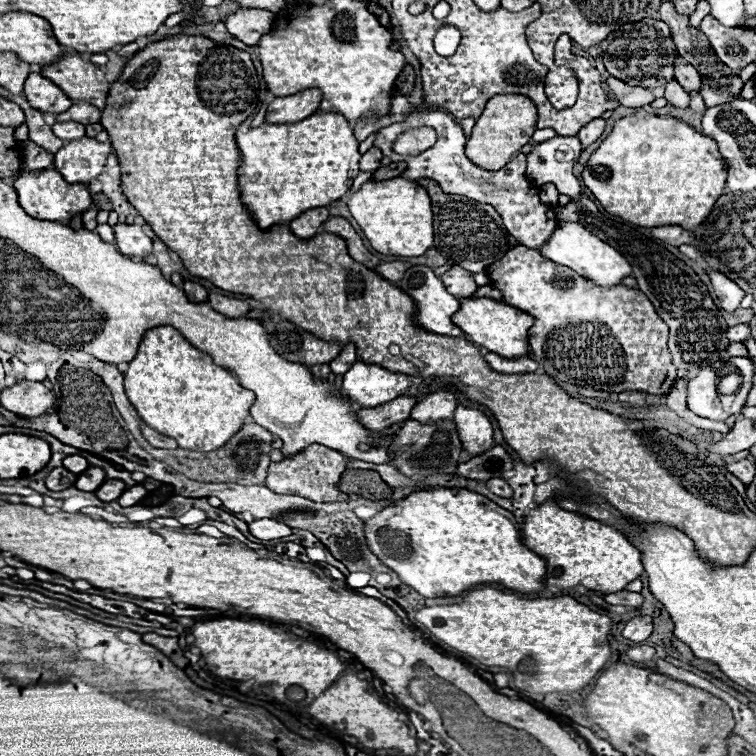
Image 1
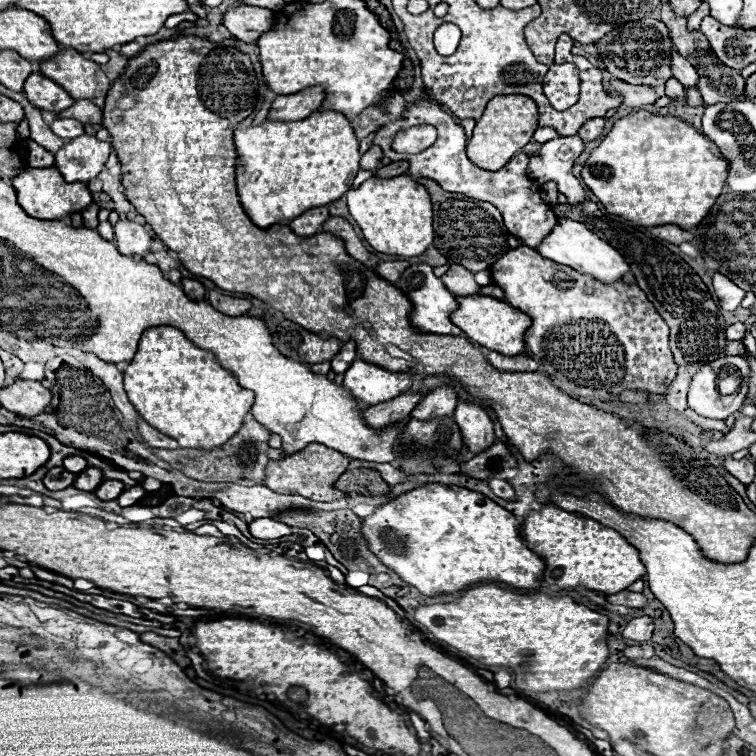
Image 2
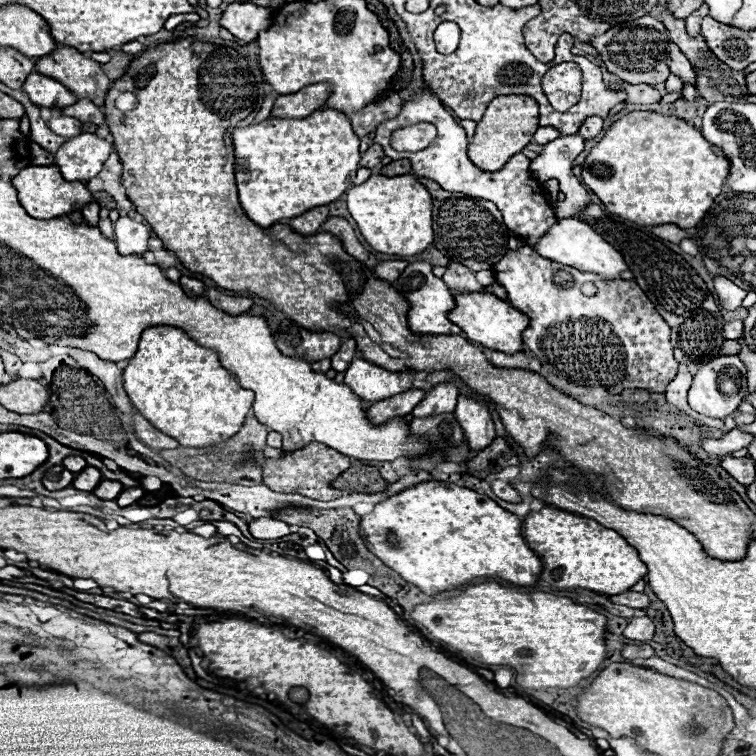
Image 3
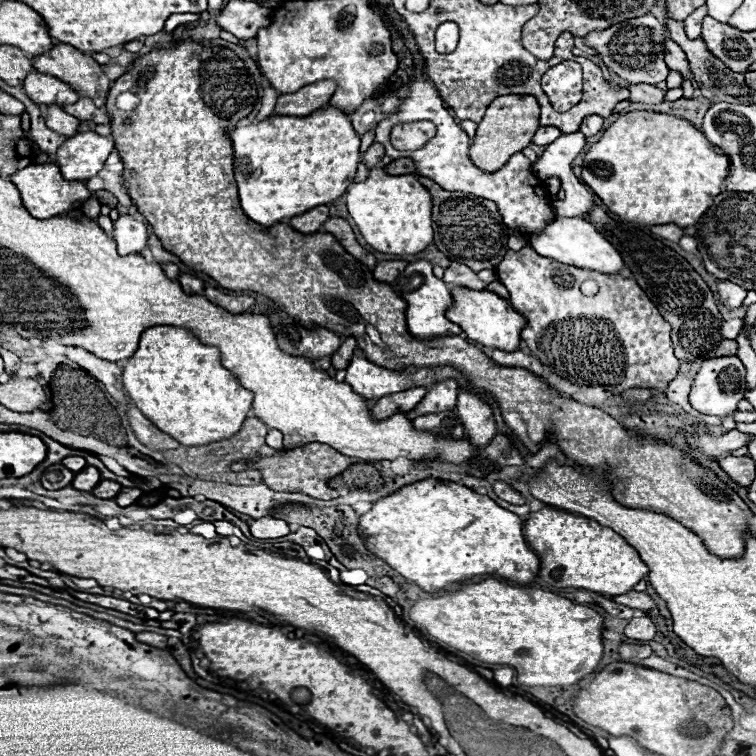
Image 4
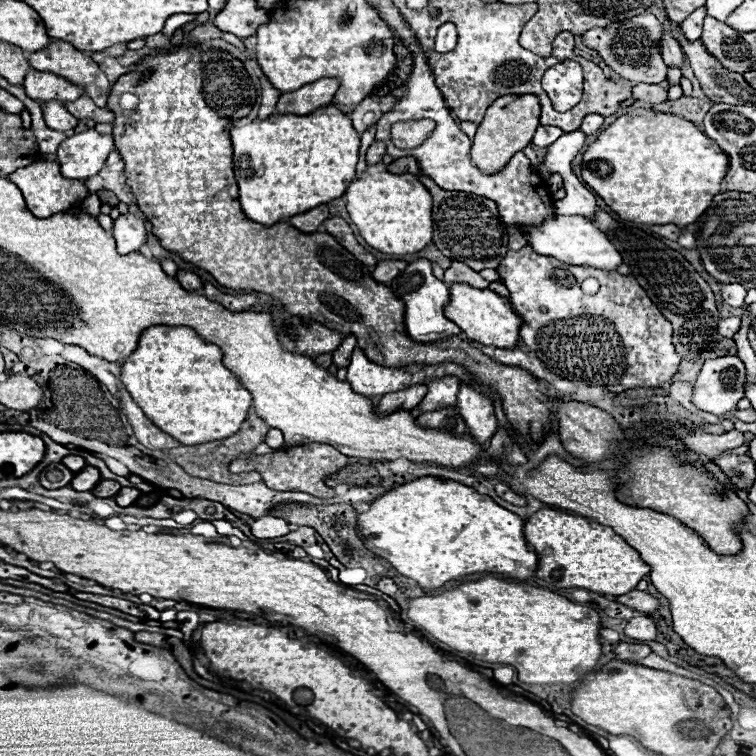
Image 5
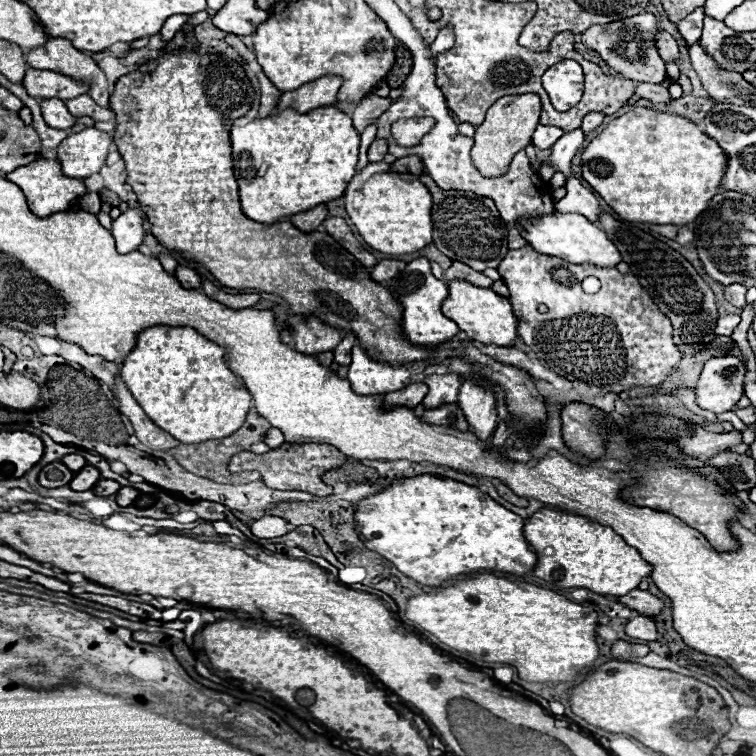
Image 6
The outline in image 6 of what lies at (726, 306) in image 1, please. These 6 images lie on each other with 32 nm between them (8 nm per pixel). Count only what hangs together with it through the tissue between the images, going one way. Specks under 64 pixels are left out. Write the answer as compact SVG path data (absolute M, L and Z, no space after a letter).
M742 284L724 286L724 296L736 308L744 308L746 306L746 288Z

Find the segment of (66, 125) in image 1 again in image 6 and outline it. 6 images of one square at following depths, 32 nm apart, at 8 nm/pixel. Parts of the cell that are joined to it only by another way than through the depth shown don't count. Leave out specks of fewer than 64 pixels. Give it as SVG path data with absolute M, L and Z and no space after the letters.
M46 98L46 100L40 102L40 108L42 108L42 114L44 114L44 120L52 128L68 130L76 122L76 118L72 114L68 114L66 104L60 102L60 98Z

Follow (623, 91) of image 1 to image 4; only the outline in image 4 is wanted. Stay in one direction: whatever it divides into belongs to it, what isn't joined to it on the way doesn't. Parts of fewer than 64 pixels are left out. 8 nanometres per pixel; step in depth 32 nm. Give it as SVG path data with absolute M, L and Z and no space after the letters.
M632 84L628 86L630 88L630 100L632 102L644 102L644 104L660 104L664 102L664 96L666 92L660 90L658 86L652 86L652 84Z

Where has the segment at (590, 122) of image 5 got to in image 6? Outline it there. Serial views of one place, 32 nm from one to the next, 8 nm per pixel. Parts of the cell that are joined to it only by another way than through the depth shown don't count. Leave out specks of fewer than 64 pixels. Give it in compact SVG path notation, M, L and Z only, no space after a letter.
M588 112L588 114L584 116L584 120L582 120L582 130L584 130L584 132L592 132L596 126L602 124L602 118L604 118L602 112Z

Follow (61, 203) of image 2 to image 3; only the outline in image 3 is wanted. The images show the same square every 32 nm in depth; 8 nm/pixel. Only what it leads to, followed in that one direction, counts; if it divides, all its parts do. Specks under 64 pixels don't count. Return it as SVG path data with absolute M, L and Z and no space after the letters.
M54 164L52 166L28 166L12 178L12 184L18 190L18 198L24 210L30 216L40 218L40 220L58 218L72 210L80 210L84 204L88 204L88 200L92 200L92 194L86 190L82 182L64 182L64 178L60 178L60 170L56 170Z

